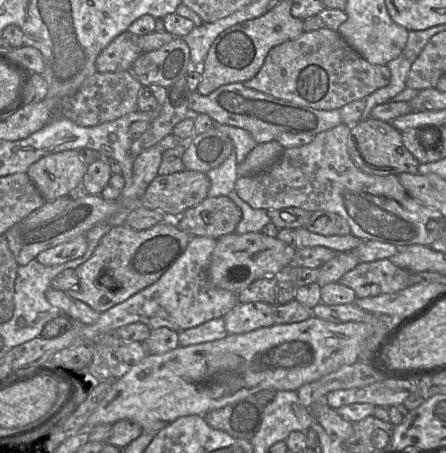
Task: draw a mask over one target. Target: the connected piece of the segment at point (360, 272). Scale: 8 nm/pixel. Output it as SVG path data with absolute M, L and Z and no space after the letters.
M389 259L360 262L344 274L339 283L353 289L357 298L395 293L411 285L410 272Z

